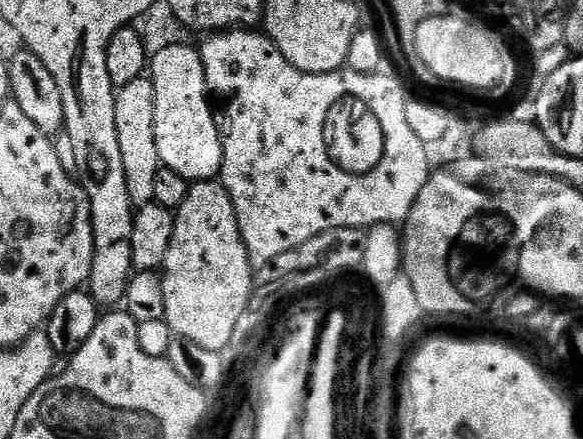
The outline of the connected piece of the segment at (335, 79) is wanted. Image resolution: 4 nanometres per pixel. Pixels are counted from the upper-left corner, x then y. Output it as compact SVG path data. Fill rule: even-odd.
M230 29L228 31L218 31L212 35L206 36L202 45L199 45L201 62L203 63L203 71L205 72L205 84L214 98L221 97L221 106L218 104L215 109L217 118L217 128L221 130L221 172L219 180L225 186L227 195L231 199L231 203L235 207L235 219L239 223L239 231L243 243L247 247L247 255L252 263L254 270L264 270L267 263L271 263L271 259L291 251L295 247L299 247L303 243L307 243L307 239L315 239L315 235L323 235L323 231L331 231L332 229L364 229L368 230L370 225L397 225L408 221L411 215L411 207L415 203L415 199L419 199L419 191L423 191L423 187L428 183L431 176L431 168L429 169L429 153L425 142L419 139L419 135L415 135L415 131L411 131L411 126L407 123L407 92L393 77L388 77L385 71L375 73L354 73L352 71L338 71L335 73L304 73L299 71L291 63L287 63L287 59L279 51L279 47L275 47L275 43L264 32L248 29Z

